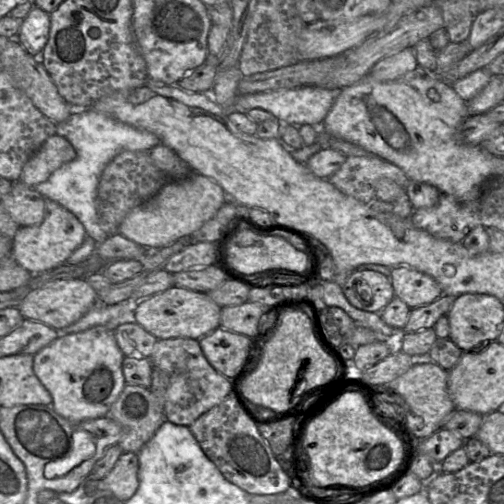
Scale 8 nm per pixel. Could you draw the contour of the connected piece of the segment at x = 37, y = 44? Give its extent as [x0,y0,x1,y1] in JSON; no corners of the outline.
[17,6,49,57]

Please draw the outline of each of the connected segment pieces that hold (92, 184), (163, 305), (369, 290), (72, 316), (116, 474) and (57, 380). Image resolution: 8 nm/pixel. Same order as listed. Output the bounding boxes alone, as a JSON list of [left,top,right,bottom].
[[36,109,160,244],[135,286,221,339],[342,270,395,313],[17,278,97,329],[102,452,139,502],[33,326,126,422]]

